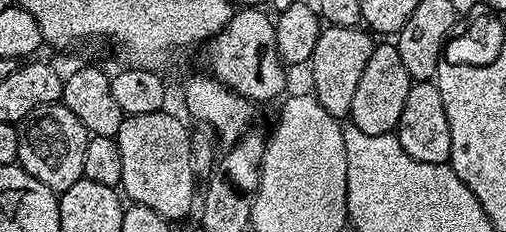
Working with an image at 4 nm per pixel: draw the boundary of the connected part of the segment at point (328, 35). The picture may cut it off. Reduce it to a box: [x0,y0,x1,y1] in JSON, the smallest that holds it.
[308,24,375,119]

